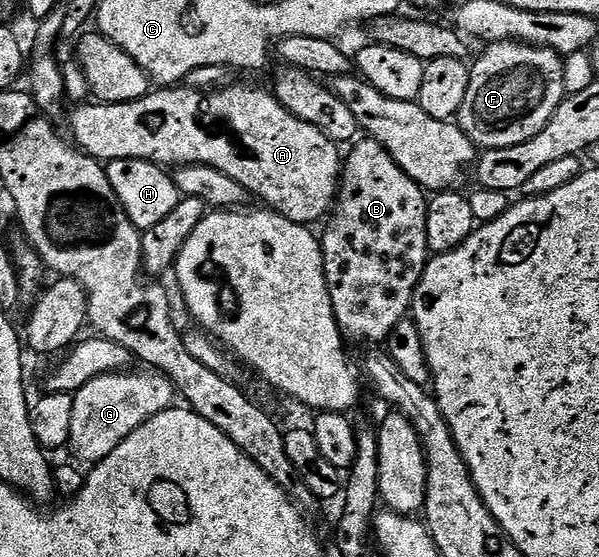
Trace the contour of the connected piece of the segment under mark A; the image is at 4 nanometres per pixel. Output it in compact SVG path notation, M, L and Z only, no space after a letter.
M239 82L215 90L164 86L149 91L141 100L125 104L83 103L71 109L70 120L71 116L72 132L77 140L75 143L96 160L107 162L118 158L138 158L161 166L210 166L234 178L238 186L264 203L261 205L267 206L279 216L290 218L290 222L315 225L315 220L323 221L333 211L338 200L342 179L341 149L336 141L322 134L322 130L310 126L310 122L294 118L294 114L290 114L290 110L286 110L286 106L282 106L282 102L278 102L278 98L269 89L267 92L264 88L251 88Z

